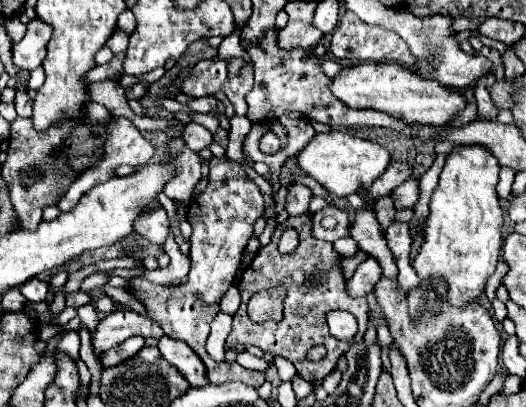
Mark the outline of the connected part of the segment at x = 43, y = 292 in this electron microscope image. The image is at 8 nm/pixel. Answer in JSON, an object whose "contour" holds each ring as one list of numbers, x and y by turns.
{"contour":[[35,278,35,280,29,280,27,284,23,284,19,290,29,302,43,302,47,298,49,286,45,282,41,282,39,278]]}

